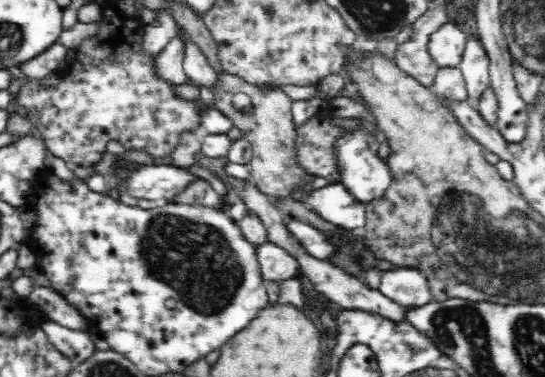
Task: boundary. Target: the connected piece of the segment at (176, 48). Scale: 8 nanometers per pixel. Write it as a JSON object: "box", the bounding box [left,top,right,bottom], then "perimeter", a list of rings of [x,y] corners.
{"box":[155,25,188,85],"perimeter":[[[177,25],[177,35],[168,42],[168,45],[157,54],[155,68],[157,74],[177,85],[186,83],[187,75],[183,68],[183,59],[186,53],[188,33]]]}

